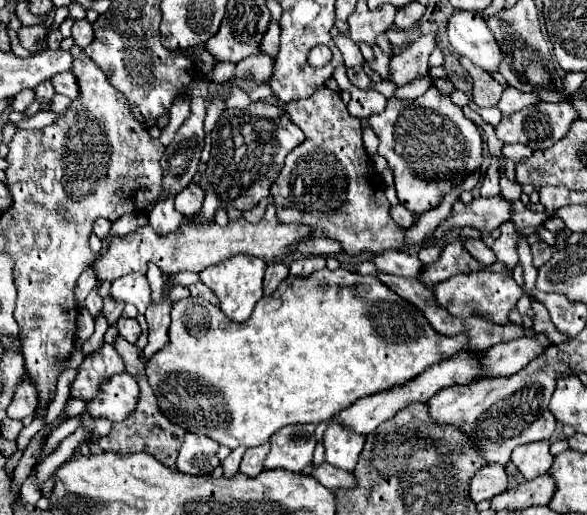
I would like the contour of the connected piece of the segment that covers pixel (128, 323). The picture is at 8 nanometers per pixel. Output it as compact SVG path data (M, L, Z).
M121 317L117 321L117 329L119 329L119 335L123 335L129 343L135 343L139 339L139 335L141 335L141 327L139 327L139 323L135 319Z

